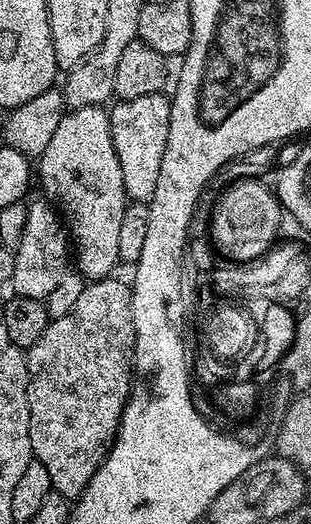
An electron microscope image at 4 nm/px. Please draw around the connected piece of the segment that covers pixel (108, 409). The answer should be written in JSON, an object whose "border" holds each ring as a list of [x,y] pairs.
{"border":[[[112,275],[84,284],[77,303],[73,303],[73,311],[48,320],[41,339],[25,353],[31,456],[49,471],[52,490],[68,499],[81,496],[106,457],[119,430],[119,420],[133,384],[135,328],[131,286],[126,280],[118,281],[117,278]]]}

